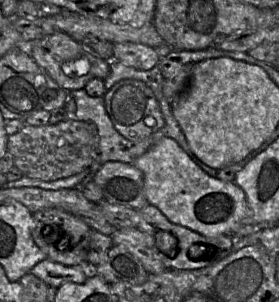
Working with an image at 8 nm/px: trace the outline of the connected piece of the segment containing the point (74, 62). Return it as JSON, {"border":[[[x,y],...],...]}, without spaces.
{"border":[[[61,31],[40,39],[23,40],[21,47],[17,48],[30,55],[67,92],[83,89],[92,78],[105,79],[110,73],[110,61],[95,56],[82,42]]]}

